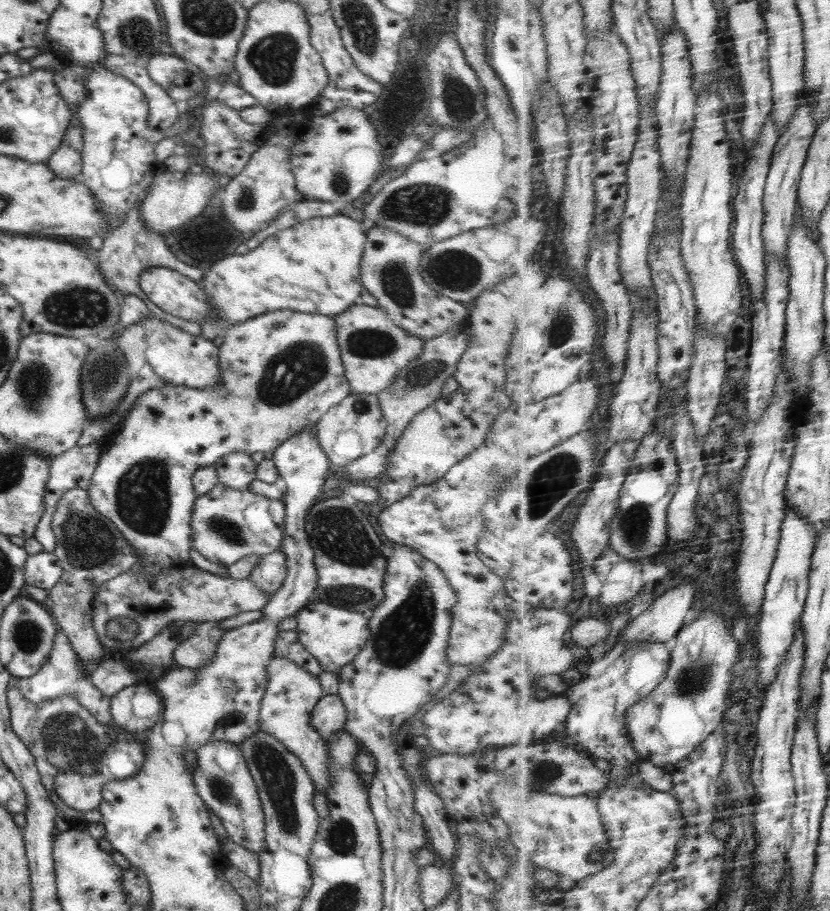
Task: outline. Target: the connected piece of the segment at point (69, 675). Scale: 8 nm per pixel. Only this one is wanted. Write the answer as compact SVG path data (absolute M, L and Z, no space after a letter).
M58 630L53 638L53 647L49 657L40 670L28 678L17 678L16 684L26 700L34 703L42 703L45 700L56 698L62 695L73 696L94 718L98 724L110 727L114 724L111 715L110 701L111 697L106 697L96 686L88 679L90 673L83 666L79 656L70 646L70 640L61 630Z

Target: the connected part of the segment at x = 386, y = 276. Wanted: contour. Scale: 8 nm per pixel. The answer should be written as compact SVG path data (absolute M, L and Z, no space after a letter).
M372 225L360 263L361 283L376 298L377 307L408 334L424 340L457 328L469 316L465 305L435 292L419 275L420 260L427 248L385 226Z

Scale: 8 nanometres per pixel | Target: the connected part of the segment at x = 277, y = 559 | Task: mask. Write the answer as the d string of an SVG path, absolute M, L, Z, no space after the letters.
M276 547L274 552L263 555L250 573L250 581L264 593L276 593L287 575L286 557Z

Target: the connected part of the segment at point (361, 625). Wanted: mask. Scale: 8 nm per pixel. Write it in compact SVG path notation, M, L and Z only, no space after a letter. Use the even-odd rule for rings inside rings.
M313 599L295 615L300 644L326 672L339 672L363 649L370 636L369 620L361 612L349 611Z

